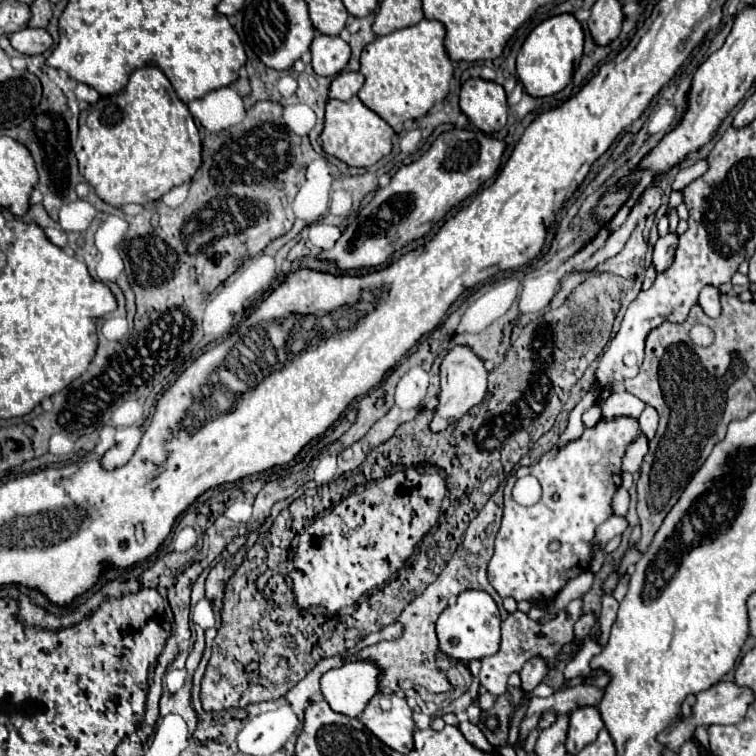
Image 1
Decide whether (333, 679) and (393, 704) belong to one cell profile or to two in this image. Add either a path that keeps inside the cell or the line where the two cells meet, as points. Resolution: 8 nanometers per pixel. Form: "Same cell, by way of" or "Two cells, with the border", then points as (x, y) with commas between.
Two cells, with the border (359, 718), (361, 716), (361, 713), (365, 710), (367, 703), (378, 692), (382, 690)

